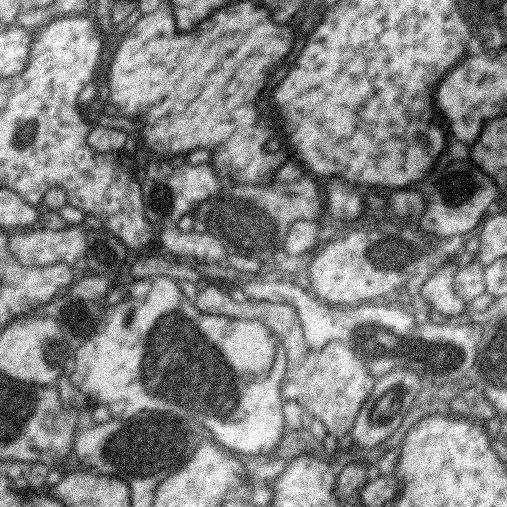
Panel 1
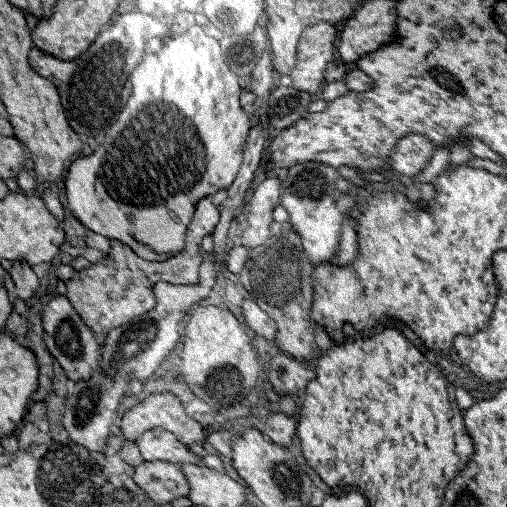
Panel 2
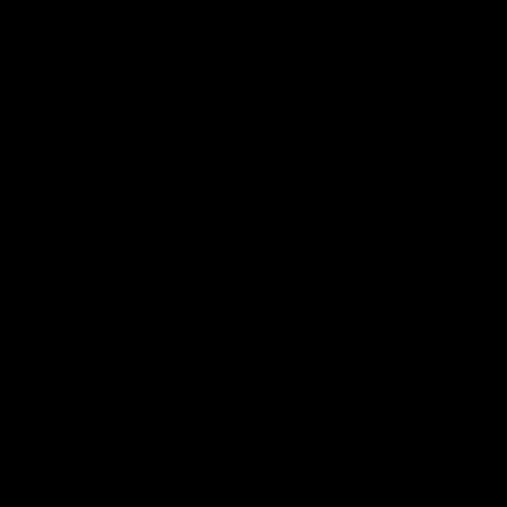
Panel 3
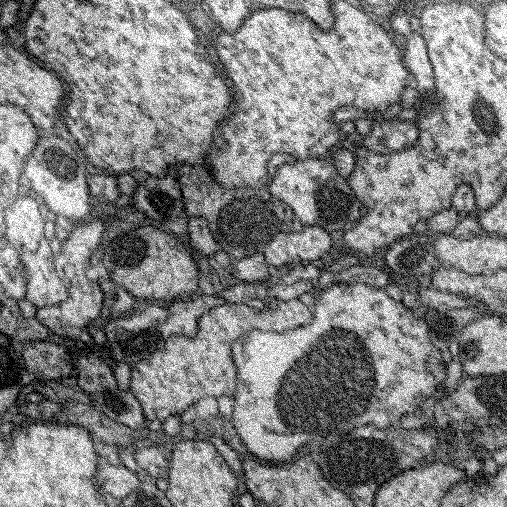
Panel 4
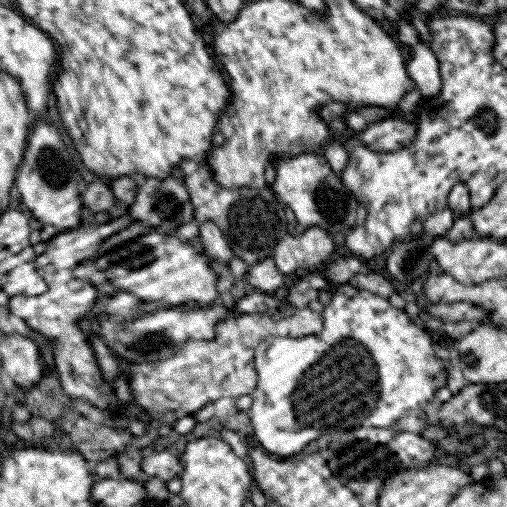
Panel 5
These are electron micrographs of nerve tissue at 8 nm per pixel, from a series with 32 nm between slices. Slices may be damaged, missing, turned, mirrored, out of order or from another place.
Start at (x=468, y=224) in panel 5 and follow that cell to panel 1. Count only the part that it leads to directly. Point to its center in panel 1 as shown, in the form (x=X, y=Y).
(x=50, y=221)

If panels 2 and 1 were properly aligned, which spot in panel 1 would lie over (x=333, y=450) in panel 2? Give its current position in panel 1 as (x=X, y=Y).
(x=409, y=140)

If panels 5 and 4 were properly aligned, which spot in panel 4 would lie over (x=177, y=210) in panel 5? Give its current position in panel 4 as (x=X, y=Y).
(x=169, y=205)

